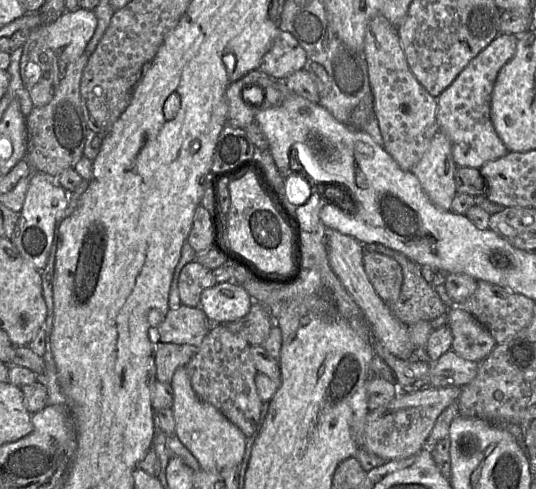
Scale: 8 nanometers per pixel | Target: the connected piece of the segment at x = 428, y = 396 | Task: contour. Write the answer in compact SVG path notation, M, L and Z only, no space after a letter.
M460 387L423 388L409 393L399 392L398 395L385 406L368 412L362 434L362 448L385 459L386 461L408 458L424 448L426 440L439 415L453 402L458 401Z

